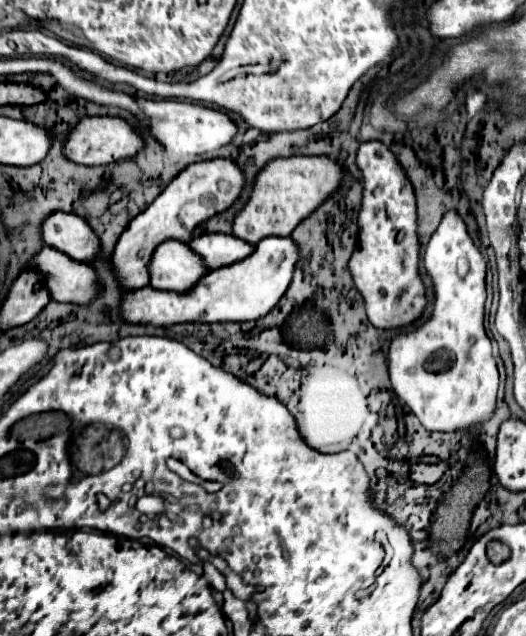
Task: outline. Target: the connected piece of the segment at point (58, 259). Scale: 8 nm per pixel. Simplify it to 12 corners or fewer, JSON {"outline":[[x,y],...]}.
{"outline":[[52,247],[34,255],[50,297],[90,303],[96,273]]}

